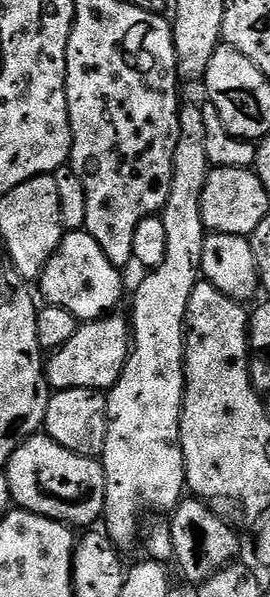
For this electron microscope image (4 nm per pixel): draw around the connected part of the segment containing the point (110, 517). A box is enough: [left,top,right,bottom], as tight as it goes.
[99,105,211,544]

